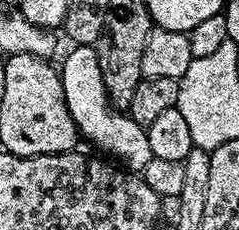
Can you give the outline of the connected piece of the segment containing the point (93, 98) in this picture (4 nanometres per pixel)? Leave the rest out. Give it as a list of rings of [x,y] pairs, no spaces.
[[[76,45],[71,49],[73,50],[61,63],[59,73],[64,99],[67,100],[67,108],[75,120],[78,133],[99,148],[102,155],[107,154],[106,157],[123,162],[121,164],[128,171],[136,174],[143,172],[148,161],[153,158],[146,127],[136,124],[126,113],[110,104],[106,85],[103,84],[102,70],[98,66],[96,47]]]

